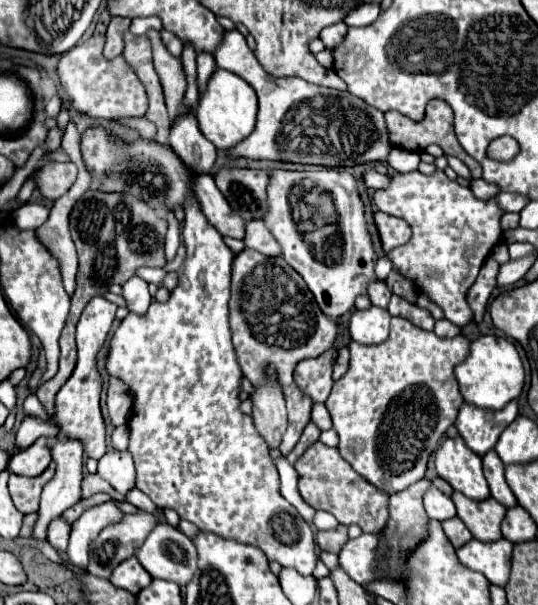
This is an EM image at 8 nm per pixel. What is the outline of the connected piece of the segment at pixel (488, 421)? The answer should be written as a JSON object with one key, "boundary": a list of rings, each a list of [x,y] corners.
{"boundary":[[[517,402],[507,404],[503,410],[483,410],[473,404],[463,404],[457,416],[457,430],[465,444],[483,456],[499,440],[501,432],[517,418]]]}

